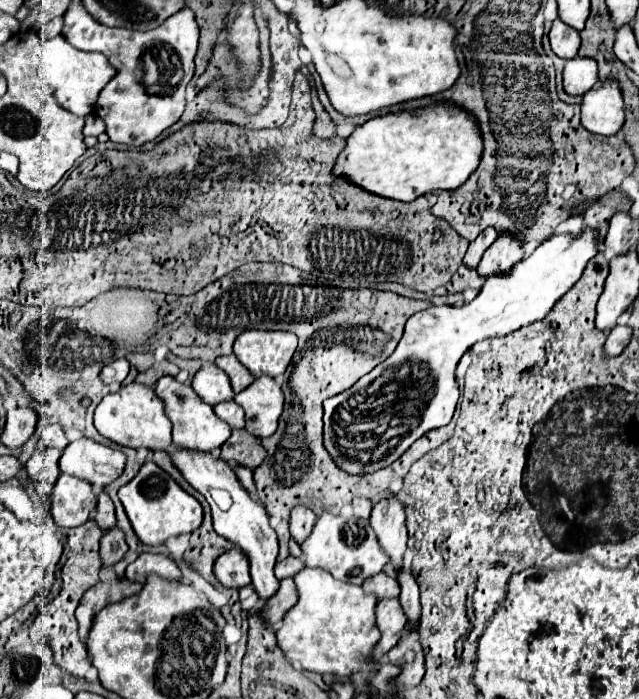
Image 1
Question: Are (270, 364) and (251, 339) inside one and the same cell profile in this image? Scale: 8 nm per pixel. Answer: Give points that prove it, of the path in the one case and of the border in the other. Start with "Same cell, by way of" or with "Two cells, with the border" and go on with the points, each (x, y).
Same cell, by way of (262, 341)

